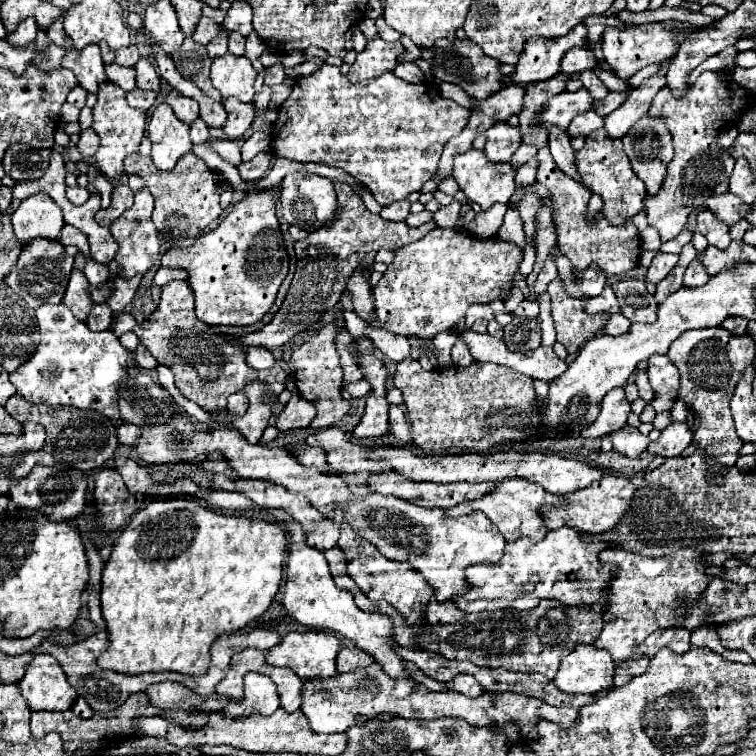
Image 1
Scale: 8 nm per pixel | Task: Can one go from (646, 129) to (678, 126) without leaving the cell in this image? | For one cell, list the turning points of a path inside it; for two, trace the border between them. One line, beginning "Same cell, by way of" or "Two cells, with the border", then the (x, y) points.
Two cells, with the border (674, 155), (671, 133), (668, 131), (668, 128), (665, 128), (665, 125), (661, 124), (661, 121), (653, 120), (653, 117), (650, 117), (648, 114)

